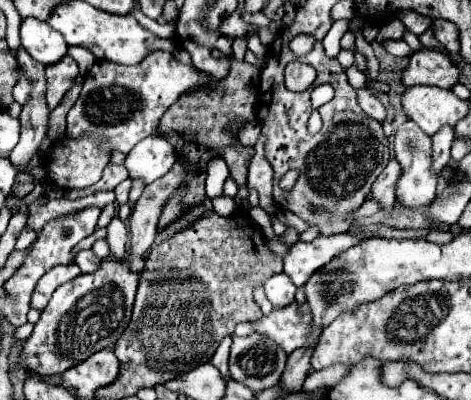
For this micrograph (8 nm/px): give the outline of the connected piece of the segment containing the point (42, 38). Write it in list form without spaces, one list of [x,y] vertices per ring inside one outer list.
[[[23,19],[21,21],[21,45],[39,63],[57,63],[67,53],[67,43],[59,31],[53,31],[47,21]]]

